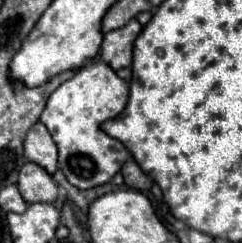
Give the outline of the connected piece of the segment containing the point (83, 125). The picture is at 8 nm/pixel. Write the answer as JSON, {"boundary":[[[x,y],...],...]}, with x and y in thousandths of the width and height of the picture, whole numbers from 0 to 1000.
{"boundary":[[[426,251],[351,267],[326,300],[310,300],[310,317],[252,342],[194,407],[194,440],[169,465],[169,506],[202,531],[244,613],[244,695],[293,761],[326,778],[384,778],[450,753],[525,663],[533,621],[517,597],[417,539],[417,506],[483,481],[517,449],[525,407],[533,342],[492,325],[483,300]]]}

